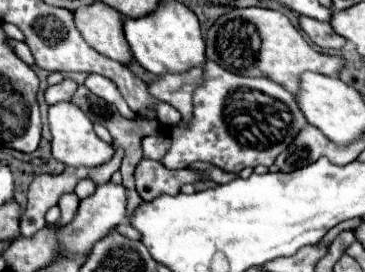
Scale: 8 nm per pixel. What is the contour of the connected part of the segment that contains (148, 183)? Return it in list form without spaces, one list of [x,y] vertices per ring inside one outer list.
[[[146,158],[140,160],[134,176],[136,190],[146,202],[152,202],[162,194],[180,194],[180,186],[194,184],[194,180],[198,180],[198,174],[192,170],[168,170],[166,166],[160,166],[160,162]]]

